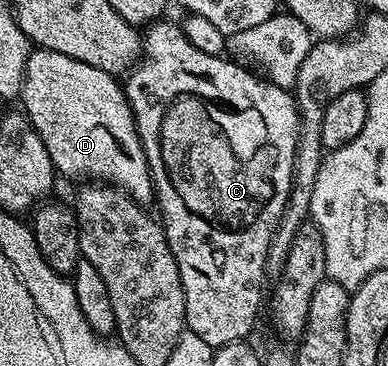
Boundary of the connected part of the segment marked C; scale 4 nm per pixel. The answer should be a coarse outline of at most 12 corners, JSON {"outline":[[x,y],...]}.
{"outline":[[144,30],[123,88],[188,332],[246,340],[290,90]]}

